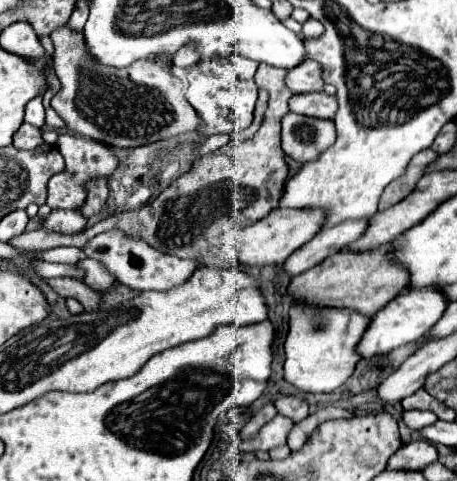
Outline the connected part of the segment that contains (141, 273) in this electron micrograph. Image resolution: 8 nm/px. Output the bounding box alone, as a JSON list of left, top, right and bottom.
[82,230,196,290]

